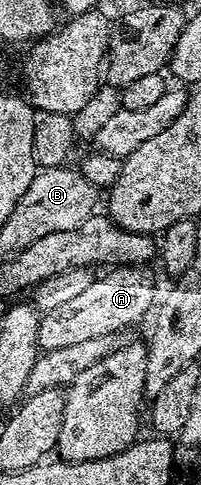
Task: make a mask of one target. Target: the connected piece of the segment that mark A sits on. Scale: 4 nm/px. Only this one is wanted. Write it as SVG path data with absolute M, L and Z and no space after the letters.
M116 266L105 276L97 275L82 294L56 310L43 313L40 317L38 338L44 352L62 350L66 346L88 346L91 340L112 336L131 324L136 324L144 315L153 311L156 300L156 280L148 266Z

